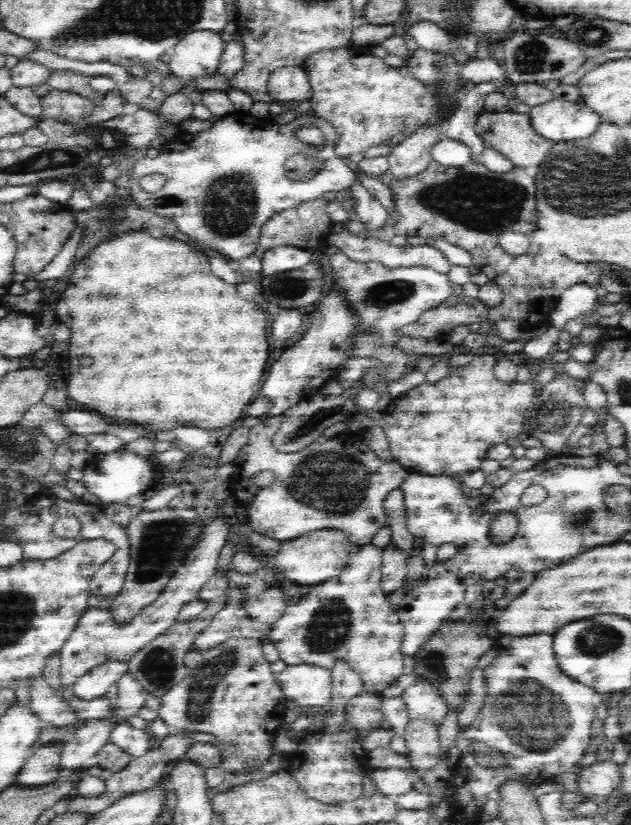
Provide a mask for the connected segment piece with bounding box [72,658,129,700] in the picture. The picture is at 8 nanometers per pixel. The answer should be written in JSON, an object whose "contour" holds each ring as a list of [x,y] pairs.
{"contour":[[[106,660],[96,664],[80,677],[72,686],[74,694],[80,700],[96,700],[102,698],[108,688],[120,680],[124,672],[129,672],[128,662],[123,660]]]}

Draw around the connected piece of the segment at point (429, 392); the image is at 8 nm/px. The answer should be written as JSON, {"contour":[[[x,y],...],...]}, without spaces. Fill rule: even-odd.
{"contour":[[[479,355],[475,356],[474,361],[464,368],[452,371],[442,378],[440,381],[432,383],[421,383],[413,390],[406,392],[404,395],[397,399],[391,399],[389,405],[382,411],[384,414],[382,418],[376,422],[378,426],[382,428],[388,441],[388,449],[390,449],[390,455],[392,460],[397,464],[400,464],[404,469],[408,470],[410,474],[417,473],[427,476],[441,476],[445,475],[448,477],[455,477],[458,474],[464,474],[465,472],[472,472],[472,470],[479,470],[481,462],[486,457],[486,451],[492,444],[505,443],[508,438],[521,438],[523,436],[523,426],[525,425],[526,412],[533,406],[537,400],[539,384],[533,380],[525,382],[518,382],[514,380],[512,382],[502,382],[496,379],[493,374],[493,367],[495,366],[496,360],[494,356]]]}

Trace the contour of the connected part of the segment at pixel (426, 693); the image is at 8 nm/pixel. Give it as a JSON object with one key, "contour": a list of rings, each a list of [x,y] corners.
{"contour":[[[418,680],[401,694],[408,707],[409,720],[431,718],[442,722],[449,704],[444,700],[440,689],[427,680]]]}

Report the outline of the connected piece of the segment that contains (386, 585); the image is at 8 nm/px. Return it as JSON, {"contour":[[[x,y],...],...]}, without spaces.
{"contour":[[[390,542],[383,549],[381,563],[381,587],[384,592],[394,592],[406,580],[408,556]]]}

